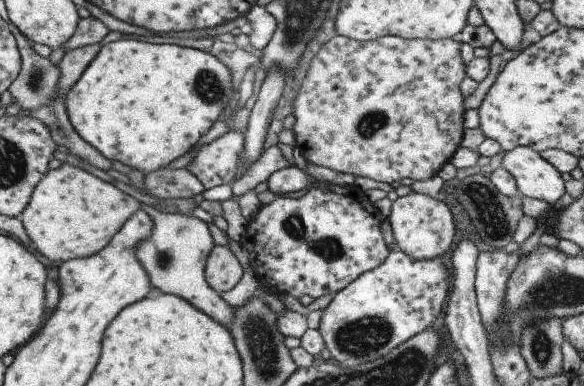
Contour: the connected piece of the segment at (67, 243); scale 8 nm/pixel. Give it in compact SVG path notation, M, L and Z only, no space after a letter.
M62 162L56 169L46 170L42 175L42 179L36 183L31 193L28 205L20 212L18 218L31 247L44 257L46 264L58 265L66 260L90 257L98 253L120 231L120 227L130 219L130 216L141 208L145 206L134 197L120 191L118 187L86 173L80 167Z

